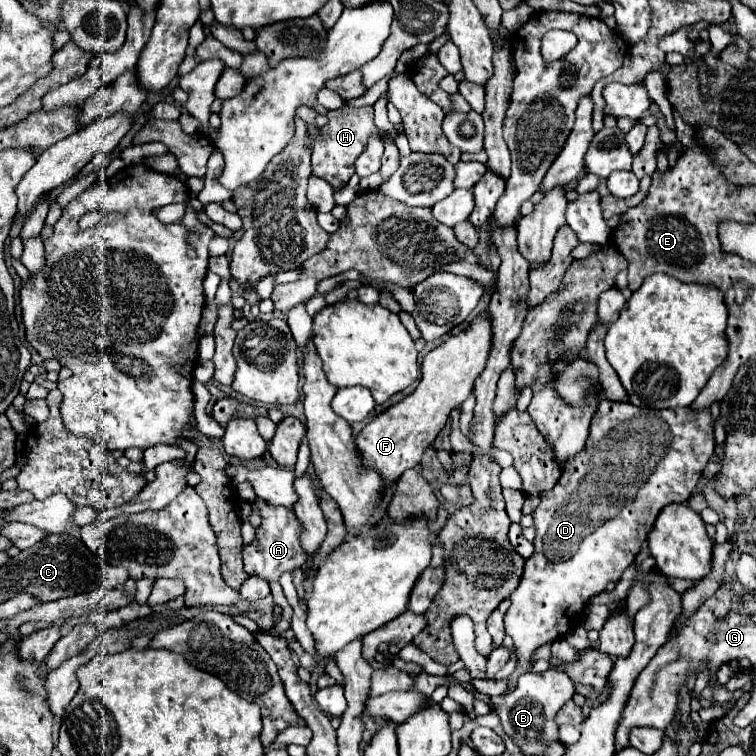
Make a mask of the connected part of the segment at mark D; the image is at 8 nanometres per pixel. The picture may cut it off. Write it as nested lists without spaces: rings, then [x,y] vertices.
[[[601,400],[599,402],[599,410],[595,412],[595,418],[591,420],[591,430],[589,430],[589,438],[587,438],[587,444],[585,448],[575,456],[571,458],[565,468],[563,468],[563,474],[561,478],[557,480],[555,488],[553,490],[547,490],[541,494],[541,504],[537,506],[537,510],[533,512],[533,520],[535,520],[535,528],[537,528],[537,538],[533,540],[533,546],[535,546],[535,552],[531,558],[527,558],[525,562],[525,570],[523,570],[523,576],[521,576],[521,584],[517,586],[517,590],[511,594],[511,606],[505,614],[505,630],[507,634],[515,640],[515,654],[519,656],[519,668],[509,676],[511,680],[511,686],[505,694],[509,694],[515,684],[517,684],[517,678],[525,672],[529,672],[531,668],[531,656],[535,652],[535,648],[539,648],[541,644],[549,642],[549,640],[557,640],[561,638],[563,634],[569,632],[571,628],[571,620],[569,620],[569,612],[581,612],[589,600],[589,596],[595,596],[599,592],[605,590],[605,586],[609,582],[617,582],[621,578],[621,574],[625,572],[627,566],[633,564],[637,552],[641,550],[645,538],[647,538],[647,532],[651,530],[657,514],[671,502],[685,502],[691,492],[695,490],[709,458],[713,456],[715,452],[715,434],[713,434],[713,420],[711,420],[711,412],[709,408],[703,408],[703,410],[693,410],[693,408],[679,408],[679,410],[647,410],[647,408],[639,408],[639,406],[633,406],[631,402],[611,402],[611,400]]]

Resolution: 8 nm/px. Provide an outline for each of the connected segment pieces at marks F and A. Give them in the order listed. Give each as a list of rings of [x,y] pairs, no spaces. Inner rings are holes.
[[[483,310],[463,332],[449,336],[447,342],[425,354],[421,364],[421,380],[417,388],[401,402],[377,414],[359,432],[355,442],[363,458],[363,464],[375,466],[387,484],[397,480],[405,470],[417,466],[425,448],[437,438],[439,430],[445,426],[451,408],[461,404],[473,392],[473,384],[483,372],[483,366],[487,364],[491,342],[491,314],[489,310]]]
[[[257,498],[255,508],[259,510],[261,524],[255,528],[255,540],[251,544],[243,544],[243,562],[245,562],[245,572],[249,576],[259,576],[267,582],[277,582],[281,574],[293,572],[297,568],[303,568],[307,564],[307,552],[301,546],[301,534],[303,526],[295,514],[293,508],[285,506],[271,506]]]

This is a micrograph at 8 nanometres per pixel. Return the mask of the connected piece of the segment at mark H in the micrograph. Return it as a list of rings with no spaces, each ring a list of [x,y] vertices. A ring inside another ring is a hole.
[[[345,104],[343,108],[329,110],[327,112],[329,124],[321,128],[321,138],[313,146],[313,174],[327,180],[333,188],[341,188],[349,182],[353,170],[355,170],[355,160],[359,154],[367,148],[369,138],[381,138],[383,142],[395,142],[401,130],[395,130],[393,134],[383,134],[375,122],[373,122],[373,106],[361,106],[353,108]]]

